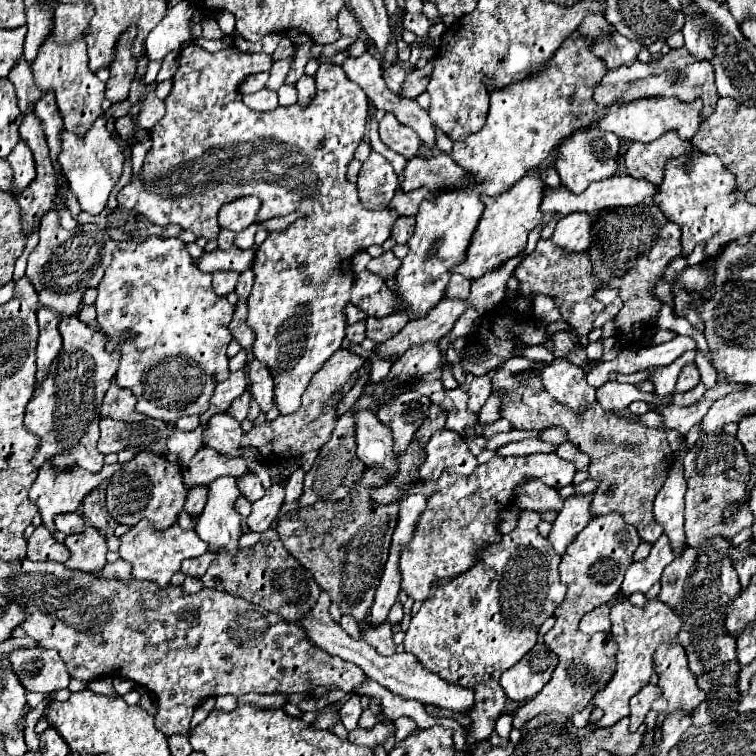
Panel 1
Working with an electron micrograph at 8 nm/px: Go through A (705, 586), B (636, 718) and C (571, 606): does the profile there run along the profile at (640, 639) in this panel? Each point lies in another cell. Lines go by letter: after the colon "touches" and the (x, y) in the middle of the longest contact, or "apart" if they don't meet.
A: touches (675, 612)
B: touches (632, 696)
C: touches (614, 665)

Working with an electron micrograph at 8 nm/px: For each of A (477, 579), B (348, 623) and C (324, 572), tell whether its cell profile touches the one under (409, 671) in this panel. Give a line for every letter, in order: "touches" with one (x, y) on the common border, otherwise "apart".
A: touches (444, 679)
B: touches (347, 633)
C: touches (327, 594)

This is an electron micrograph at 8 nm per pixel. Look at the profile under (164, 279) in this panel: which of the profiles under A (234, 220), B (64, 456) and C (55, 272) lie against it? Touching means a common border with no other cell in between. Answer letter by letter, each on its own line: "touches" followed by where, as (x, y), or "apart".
A: apart
B: touches (107, 349)
C: touches (107, 265)

